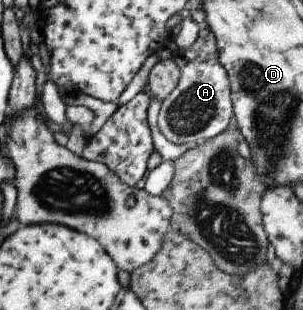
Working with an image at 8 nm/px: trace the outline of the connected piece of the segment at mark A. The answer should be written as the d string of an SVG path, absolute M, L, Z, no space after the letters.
M203 24L196 41L187 49L177 49L172 58L179 67L177 87L161 103L157 124L165 137L176 145L197 143L213 138L235 119L229 77L217 57L217 41Z

